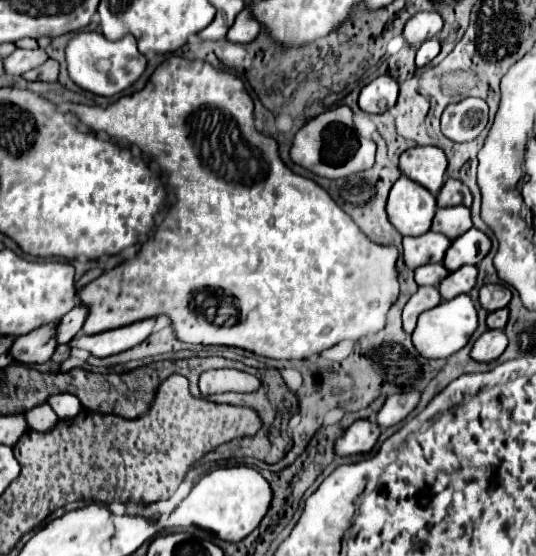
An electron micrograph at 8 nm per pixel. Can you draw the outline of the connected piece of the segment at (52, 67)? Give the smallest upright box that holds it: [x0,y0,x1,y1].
[22,59,60,83]

